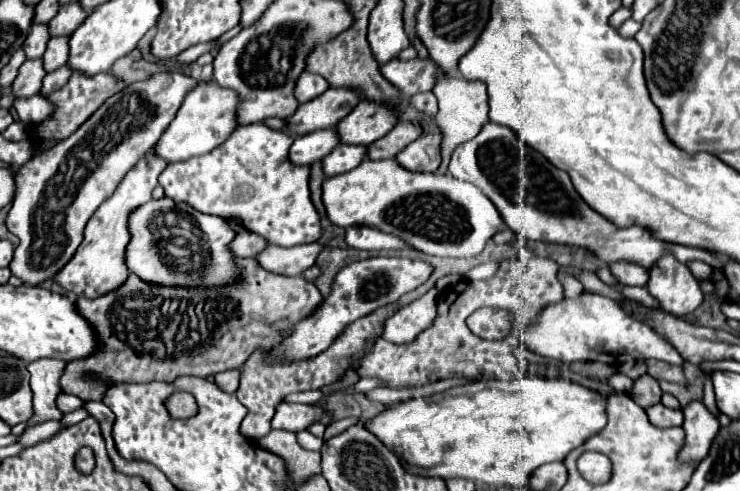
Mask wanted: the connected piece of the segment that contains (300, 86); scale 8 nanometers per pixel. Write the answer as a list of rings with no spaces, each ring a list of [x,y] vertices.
[[[304,72],[304,74],[300,74],[300,78],[296,82],[294,94],[296,94],[296,100],[302,104],[302,102],[308,102],[308,100],[320,96],[324,90],[328,90],[328,82],[322,76]]]

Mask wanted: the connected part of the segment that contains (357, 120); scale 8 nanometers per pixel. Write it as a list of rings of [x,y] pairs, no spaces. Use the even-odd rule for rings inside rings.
[[[360,102],[352,114],[344,116],[336,124],[336,134],[340,138],[340,144],[360,144],[368,146],[374,140],[382,138],[392,130],[396,124],[396,114],[390,106],[376,104],[376,102]]]

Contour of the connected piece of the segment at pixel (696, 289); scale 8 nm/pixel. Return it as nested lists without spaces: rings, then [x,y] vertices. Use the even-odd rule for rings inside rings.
[[[662,256],[650,270],[650,280],[648,280],[648,292],[660,302],[660,308],[674,314],[674,316],[688,316],[692,314],[704,300],[704,294],[700,290],[700,284],[692,278],[692,272],[680,264],[674,256]]]

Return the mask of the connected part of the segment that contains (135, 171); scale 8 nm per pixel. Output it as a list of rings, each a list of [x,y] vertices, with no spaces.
[[[146,154],[146,158],[142,158],[126,174],[126,178],[120,182],[116,192],[92,214],[92,218],[86,224],[82,244],[78,246],[78,250],[70,258],[70,262],[60,270],[60,274],[56,274],[56,278],[52,278],[54,282],[58,282],[68,294],[72,292],[76,298],[82,298],[82,296],[98,298],[98,296],[108,294],[110,290],[116,290],[118,286],[122,286],[128,280],[130,272],[124,264],[124,248],[130,240],[128,214],[152,198],[152,190],[158,184],[158,176],[164,168],[166,168],[164,160],[160,160],[154,154]]]

